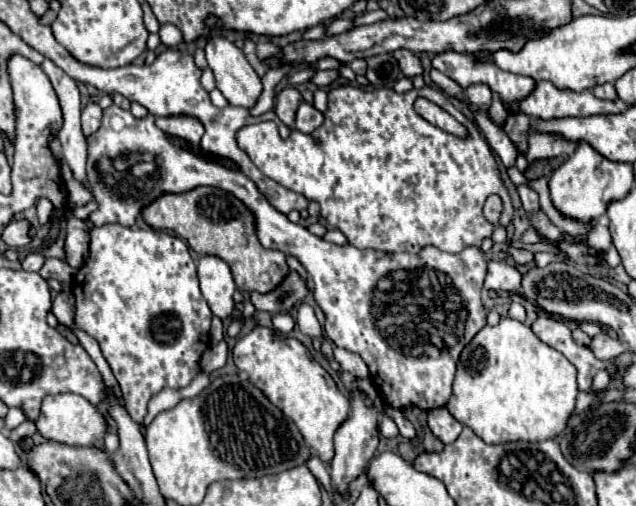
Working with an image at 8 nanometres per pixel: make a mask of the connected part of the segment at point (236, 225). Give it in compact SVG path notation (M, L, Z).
M193 188L183 194L161 194L141 210L141 218L155 230L173 230L179 238L187 238L191 250L199 256L219 256L233 272L233 280L241 292L271 292L289 272L285 254L265 250L255 236L253 214L233 196L221 188Z

